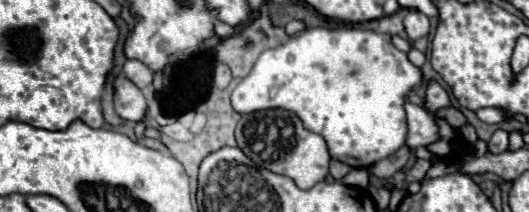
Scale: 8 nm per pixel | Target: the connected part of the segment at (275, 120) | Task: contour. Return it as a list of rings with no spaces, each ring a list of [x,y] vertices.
[[[266,109],[266,111],[242,115],[236,127],[236,143],[244,151],[244,155],[252,159],[258,167],[264,167],[280,175],[284,173],[300,189],[310,189],[318,181],[324,181],[324,177],[328,175],[330,155],[328,155],[324,139],[304,129],[302,121],[290,111]]]

